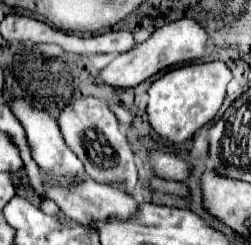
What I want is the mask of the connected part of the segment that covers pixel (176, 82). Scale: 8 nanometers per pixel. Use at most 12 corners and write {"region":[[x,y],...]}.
{"region":[[185,64],[149,86],[157,134],[185,142],[215,118],[231,70]]}

